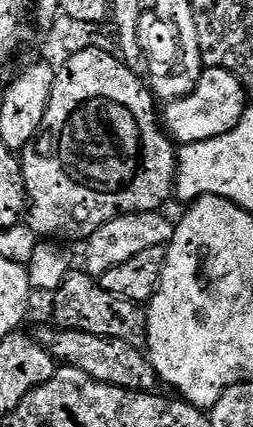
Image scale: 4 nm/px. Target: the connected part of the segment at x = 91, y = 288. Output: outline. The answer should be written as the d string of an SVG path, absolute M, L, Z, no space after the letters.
M83 270L69 271L62 286L56 289L54 299L56 299L55 323L61 328L122 338L122 342L130 342L138 349L143 349L148 343L147 311L139 304L131 304L129 300L114 298L114 294L102 290L102 286Z

